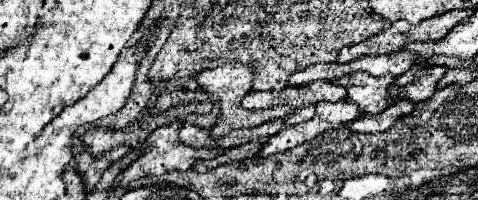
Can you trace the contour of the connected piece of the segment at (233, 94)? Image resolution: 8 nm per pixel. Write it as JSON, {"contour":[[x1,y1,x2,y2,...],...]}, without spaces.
{"contour":[[225,64,221,68,215,68,215,70,203,70,197,74,197,84,207,90,209,94,215,94,217,98,221,98,221,114,219,114,219,124,211,128,213,134,217,136,225,136,229,134,231,130,239,130,239,128,255,128,255,126,261,126,263,122,269,122,269,120,275,120,275,118,283,118,283,116,291,116,295,112,293,106,273,106,273,108,267,108,267,110,245,110,241,106,241,98,251,90,251,82,253,82,253,66,247,66,247,64]]}

